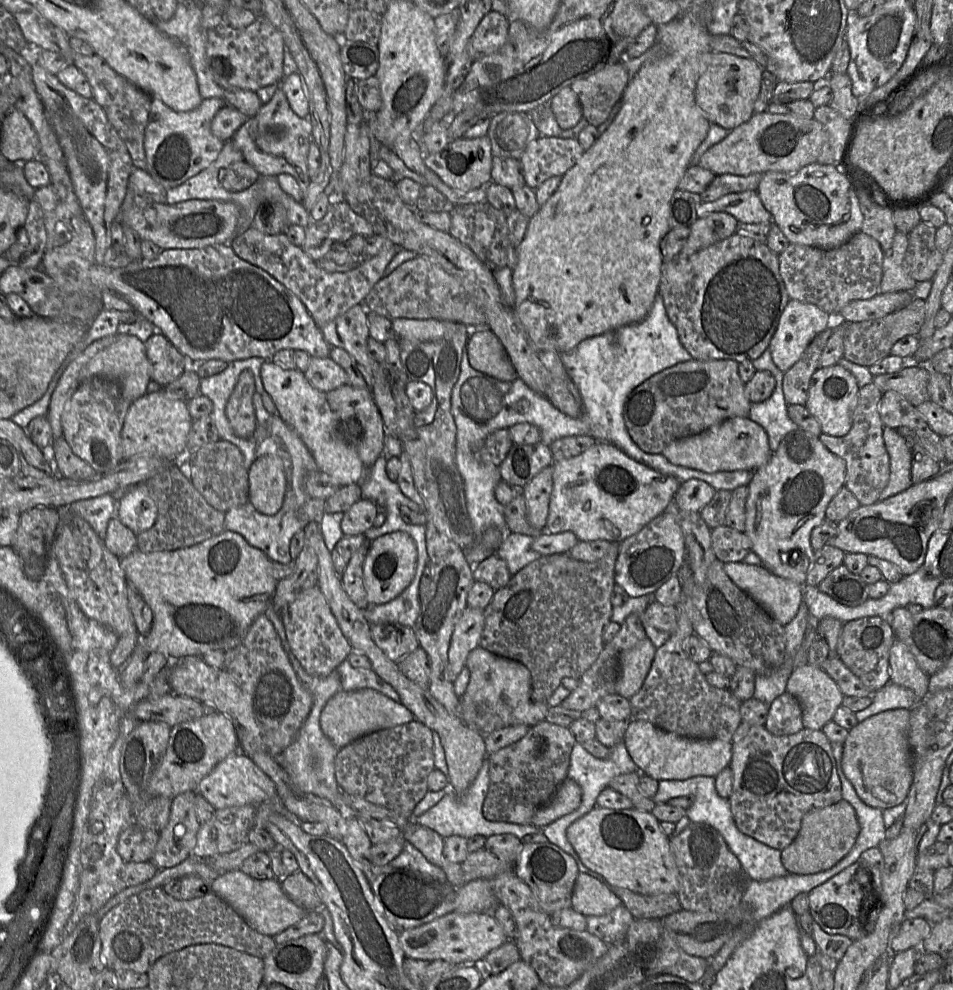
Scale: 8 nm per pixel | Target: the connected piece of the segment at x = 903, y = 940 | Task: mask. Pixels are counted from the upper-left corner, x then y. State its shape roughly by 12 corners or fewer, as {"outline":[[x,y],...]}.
{"outline":[[922,918],[904,919],[889,941],[889,954],[920,950],[933,925]]}

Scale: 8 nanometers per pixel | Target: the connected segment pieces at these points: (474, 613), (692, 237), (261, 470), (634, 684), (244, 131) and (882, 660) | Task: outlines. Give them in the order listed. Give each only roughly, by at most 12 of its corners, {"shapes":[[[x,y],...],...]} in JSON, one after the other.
{"shapes":[[[467,607],[448,649],[453,683],[479,646],[484,610]],[[713,212],[690,226],[678,256],[687,257],[728,238],[738,221]],[[276,455],[248,470],[249,501],[264,515],[282,507],[286,476]],[[646,637],[620,653],[615,694],[640,690],[656,649]],[[280,85],[230,141],[260,176],[306,194],[312,125]],[[889,618],[843,624],[835,655],[872,691],[890,682]]]}

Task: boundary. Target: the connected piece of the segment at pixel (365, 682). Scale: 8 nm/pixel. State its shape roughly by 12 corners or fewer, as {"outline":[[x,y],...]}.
{"outline":[[337,668],[342,689],[374,689],[395,702],[396,690],[373,669]]}

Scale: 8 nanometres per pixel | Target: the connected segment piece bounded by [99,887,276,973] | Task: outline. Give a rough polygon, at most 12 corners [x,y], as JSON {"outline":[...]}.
{"outline":[[143,890],[100,919],[106,968],[147,973],[192,945],[261,959],[273,937],[209,893]]}

